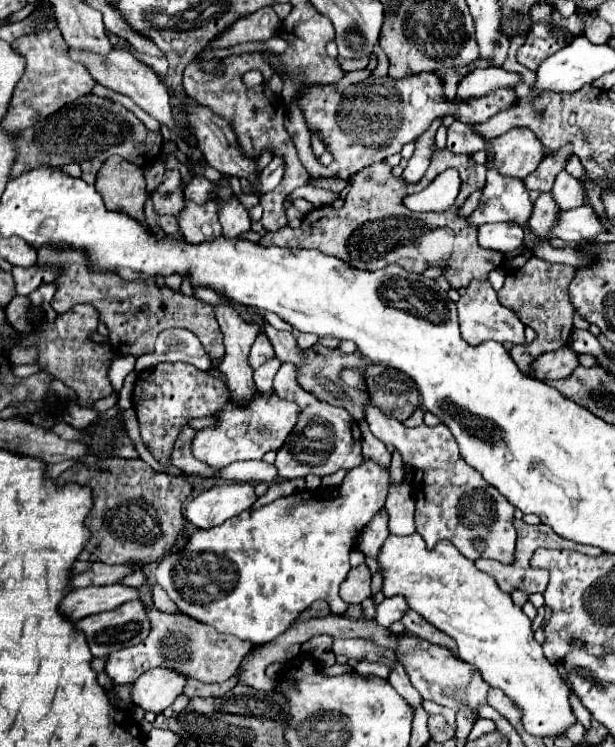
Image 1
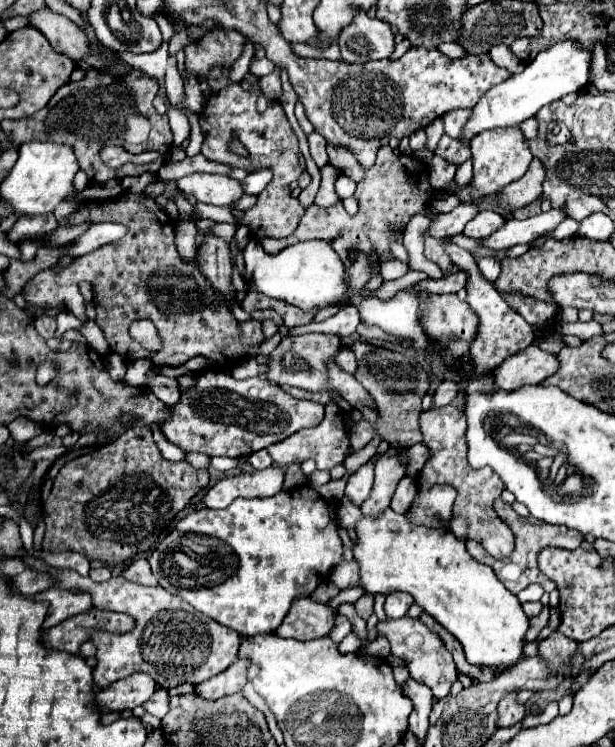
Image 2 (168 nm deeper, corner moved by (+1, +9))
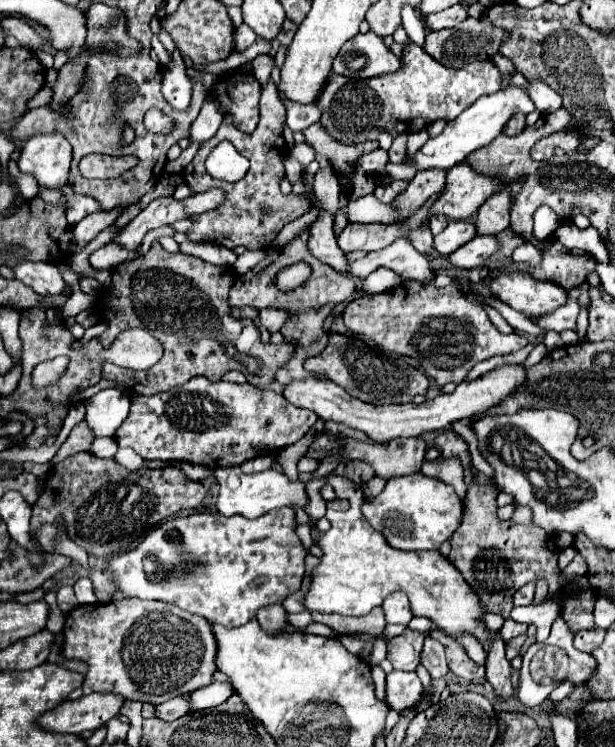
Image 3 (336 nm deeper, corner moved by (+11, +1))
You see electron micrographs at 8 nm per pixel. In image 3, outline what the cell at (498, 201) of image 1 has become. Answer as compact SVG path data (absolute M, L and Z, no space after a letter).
M398 238L390 246L378 252L368 252L362 260L348 264L348 274L356 278L366 278L382 266L394 270L404 282L416 280L430 283L433 272L428 260L424 256L418 256L418 251L406 238Z

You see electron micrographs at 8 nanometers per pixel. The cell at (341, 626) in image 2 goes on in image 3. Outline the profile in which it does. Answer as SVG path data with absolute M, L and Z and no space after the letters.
M288 612L288 624L296 626L298 630L304 630L310 622L312 622L310 612L298 612L298 614L290 614L290 612Z

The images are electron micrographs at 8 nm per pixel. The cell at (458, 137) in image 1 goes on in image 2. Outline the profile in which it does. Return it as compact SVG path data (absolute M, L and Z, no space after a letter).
M442 136L436 148L436 154L444 156L446 160L450 160L452 164L460 166L464 160L470 158L470 142L460 140L460 138L450 138L450 136Z

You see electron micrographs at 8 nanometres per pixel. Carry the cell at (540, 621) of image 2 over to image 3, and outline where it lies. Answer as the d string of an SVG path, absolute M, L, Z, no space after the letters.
M518 636L518 638L512 638L510 642L506 642L506 656L508 656L508 660L512 660L514 656L520 654L520 648L522 648L524 640L526 640L526 636Z

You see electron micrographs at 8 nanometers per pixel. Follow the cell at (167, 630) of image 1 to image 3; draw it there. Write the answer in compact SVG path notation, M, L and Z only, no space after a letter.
M120 600L110 604L86 604L76 606L66 614L64 624L64 646L62 656L82 660L88 664L88 672L84 676L84 696L92 692L102 694L118 694L124 700L138 700L150 704L162 704L168 698L188 694L198 690L200 686L208 686L212 682L212 674L216 670L216 642L212 638L210 622L196 614L188 614L180 610L176 604L160 602L160 600Z

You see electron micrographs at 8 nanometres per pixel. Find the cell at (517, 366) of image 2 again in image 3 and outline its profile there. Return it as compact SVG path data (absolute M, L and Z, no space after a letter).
M514 364L514 366L502 366L494 372L488 372L480 376L478 380L472 382L462 382L456 386L452 394L440 394L434 400L424 400L422 404L400 404L400 406L374 406L366 404L358 398L352 398L346 390L336 386L334 382L320 380L320 378L306 378L306 380L292 380L290 384L284 386L282 396L298 406L316 412L322 420L332 420L332 422L342 422L350 428L366 432L374 442L388 442L394 438L408 438L408 436L422 436L426 432L436 432L448 428L448 424L456 420L468 420L472 416L482 414L488 410L488 406L494 406L500 402L500 398L506 398L512 394L512 386L516 382L524 380L524 366Z

